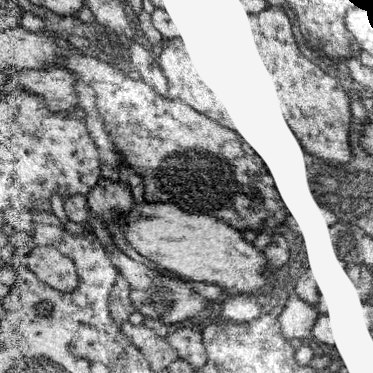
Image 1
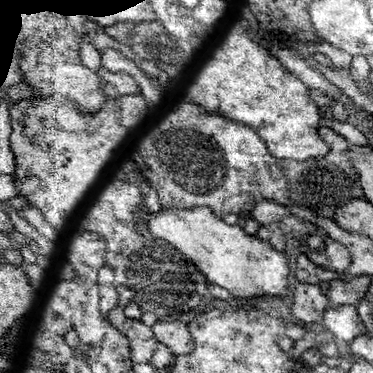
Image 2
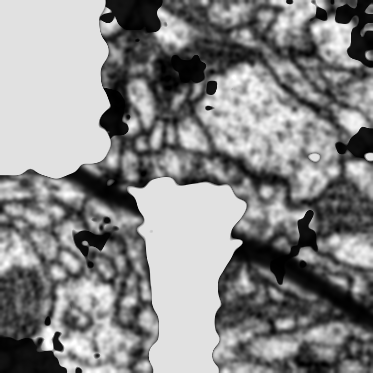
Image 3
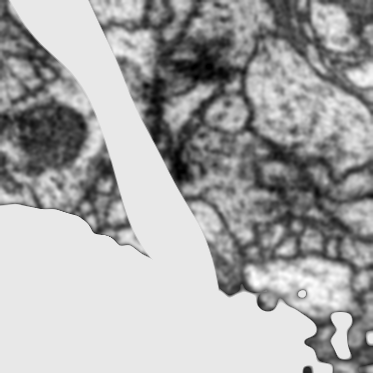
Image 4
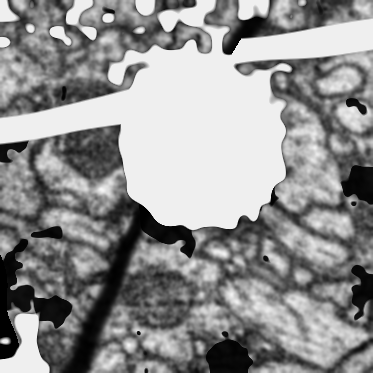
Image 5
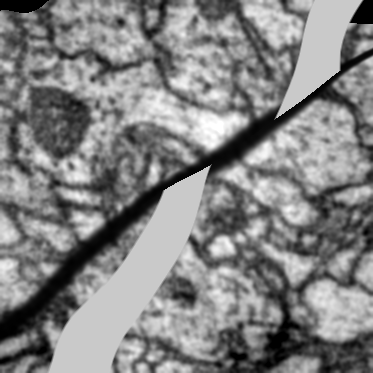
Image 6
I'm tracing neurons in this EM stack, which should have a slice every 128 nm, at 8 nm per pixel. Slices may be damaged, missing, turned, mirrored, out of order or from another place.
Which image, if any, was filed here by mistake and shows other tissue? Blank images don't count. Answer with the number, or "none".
none

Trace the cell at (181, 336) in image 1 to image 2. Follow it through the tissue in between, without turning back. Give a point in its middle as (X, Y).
(174, 334)

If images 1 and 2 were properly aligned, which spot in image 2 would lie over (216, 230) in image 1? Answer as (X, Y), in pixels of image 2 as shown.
(202, 218)

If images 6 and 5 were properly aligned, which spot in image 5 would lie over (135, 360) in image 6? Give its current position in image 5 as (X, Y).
(104, 368)

